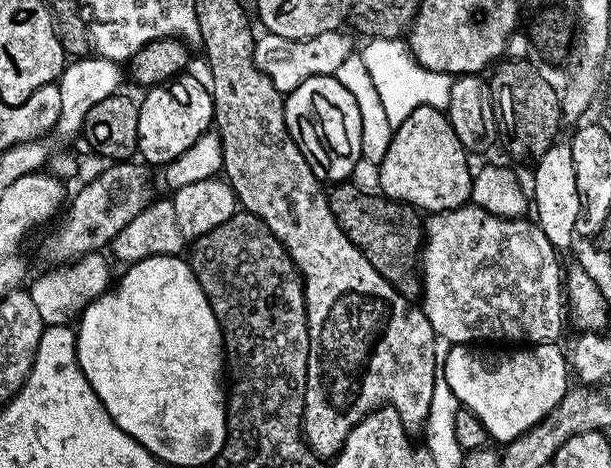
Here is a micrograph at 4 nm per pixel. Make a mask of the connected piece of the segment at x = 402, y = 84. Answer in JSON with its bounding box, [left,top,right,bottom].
[362,39,453,129]

